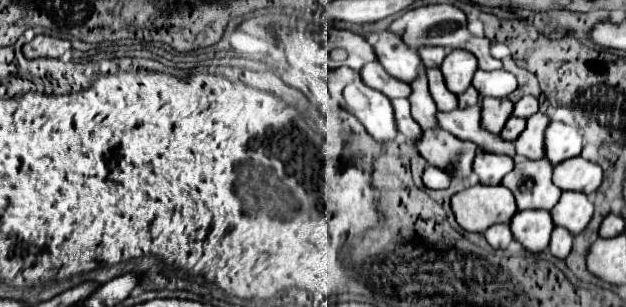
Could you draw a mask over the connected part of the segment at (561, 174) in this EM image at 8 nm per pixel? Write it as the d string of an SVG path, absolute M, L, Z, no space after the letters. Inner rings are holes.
M568 158L554 166L554 184L562 190L576 190L592 194L602 184L602 168L590 160Z

